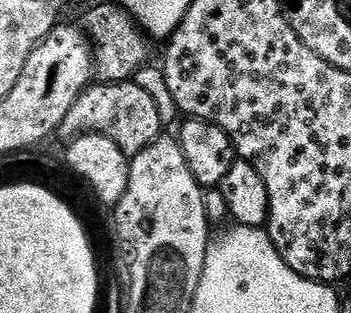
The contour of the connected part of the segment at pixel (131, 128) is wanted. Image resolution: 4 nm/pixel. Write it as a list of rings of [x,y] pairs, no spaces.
[[[126,79],[114,81],[112,83],[93,83],[89,88],[84,89],[79,95],[77,102],[67,111],[63,119],[59,133],[66,139],[74,139],[85,133],[101,133],[107,139],[113,140],[126,155],[132,155],[143,151],[151,143],[155,143],[157,138],[162,136],[161,129],[161,109],[157,106],[157,101],[141,85],[136,85],[136,80]]]

